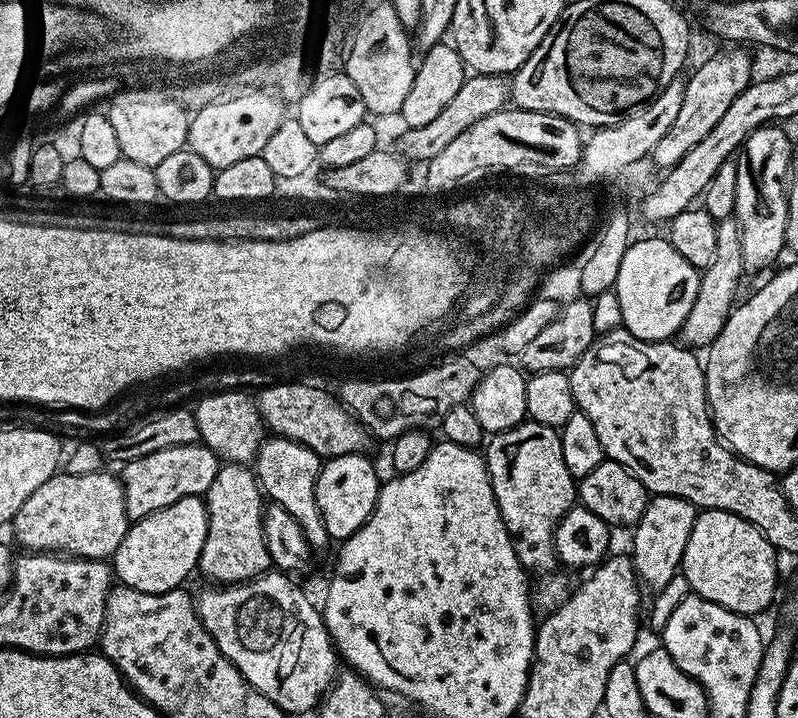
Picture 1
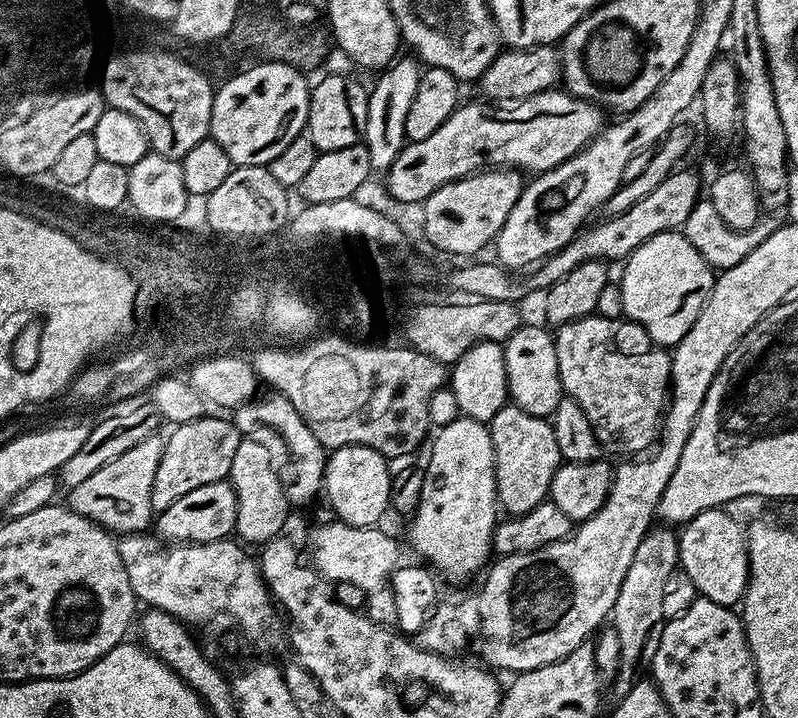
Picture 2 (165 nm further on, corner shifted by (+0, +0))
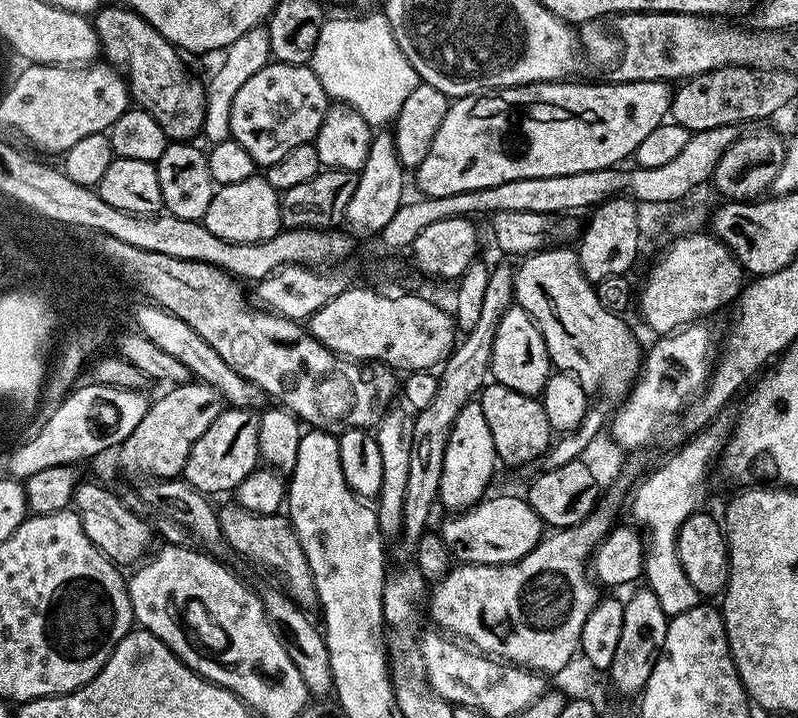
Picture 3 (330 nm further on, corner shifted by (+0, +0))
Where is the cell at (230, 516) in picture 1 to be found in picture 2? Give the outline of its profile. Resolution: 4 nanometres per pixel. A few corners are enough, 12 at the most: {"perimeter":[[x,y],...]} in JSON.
{"perimeter":[[241,439],[227,479],[245,545],[277,539],[290,505],[259,442]]}

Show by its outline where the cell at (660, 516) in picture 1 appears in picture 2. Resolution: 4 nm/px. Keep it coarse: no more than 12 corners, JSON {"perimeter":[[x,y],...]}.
{"perimeter":[[668,526],[638,542],[610,617],[622,645],[613,697],[652,667],[662,594],[679,563]]}

